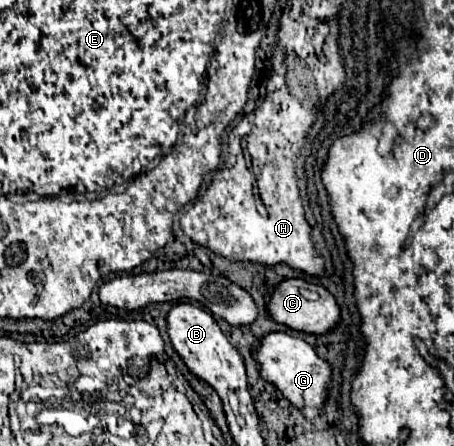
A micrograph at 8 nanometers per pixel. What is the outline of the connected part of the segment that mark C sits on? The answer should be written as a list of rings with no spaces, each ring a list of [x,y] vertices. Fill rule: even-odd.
[[[286,279],[278,287],[274,287],[270,301],[266,303],[266,309],[268,309],[268,315],[276,323],[286,325],[294,331],[304,331],[304,333],[314,333],[314,335],[326,333],[340,319],[340,311],[338,311],[334,295],[326,287],[308,283],[304,279]]]

